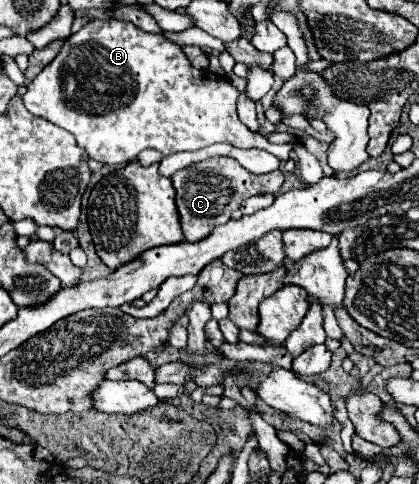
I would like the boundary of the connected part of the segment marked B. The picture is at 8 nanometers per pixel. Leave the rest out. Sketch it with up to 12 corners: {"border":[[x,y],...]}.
{"border":[[87,22],[31,114],[101,164],[215,142],[289,160],[239,92],[131,22]]}

